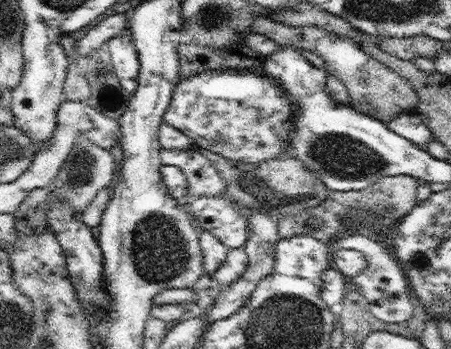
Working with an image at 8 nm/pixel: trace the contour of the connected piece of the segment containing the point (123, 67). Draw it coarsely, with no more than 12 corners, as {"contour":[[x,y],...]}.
{"contour":[[131,30],[104,46],[119,83],[133,93],[140,63]]}

